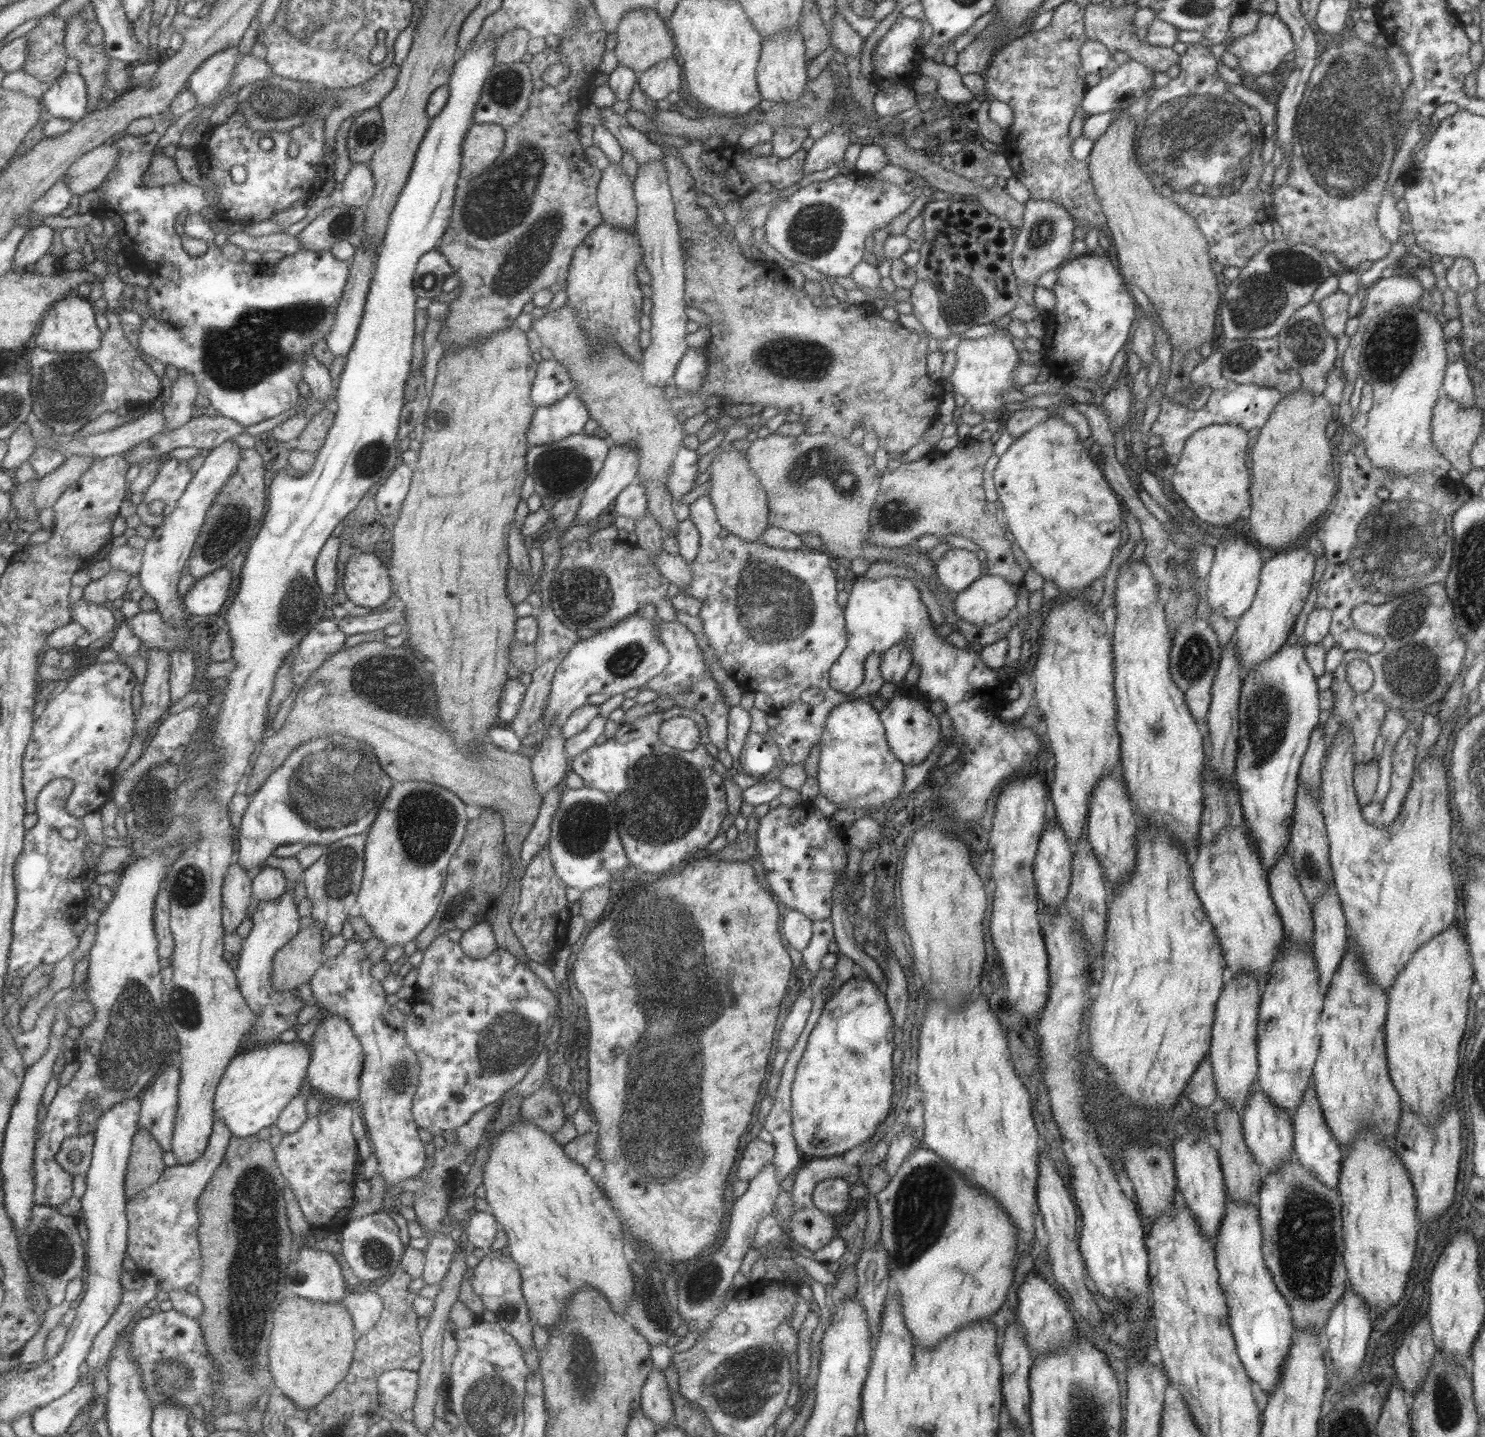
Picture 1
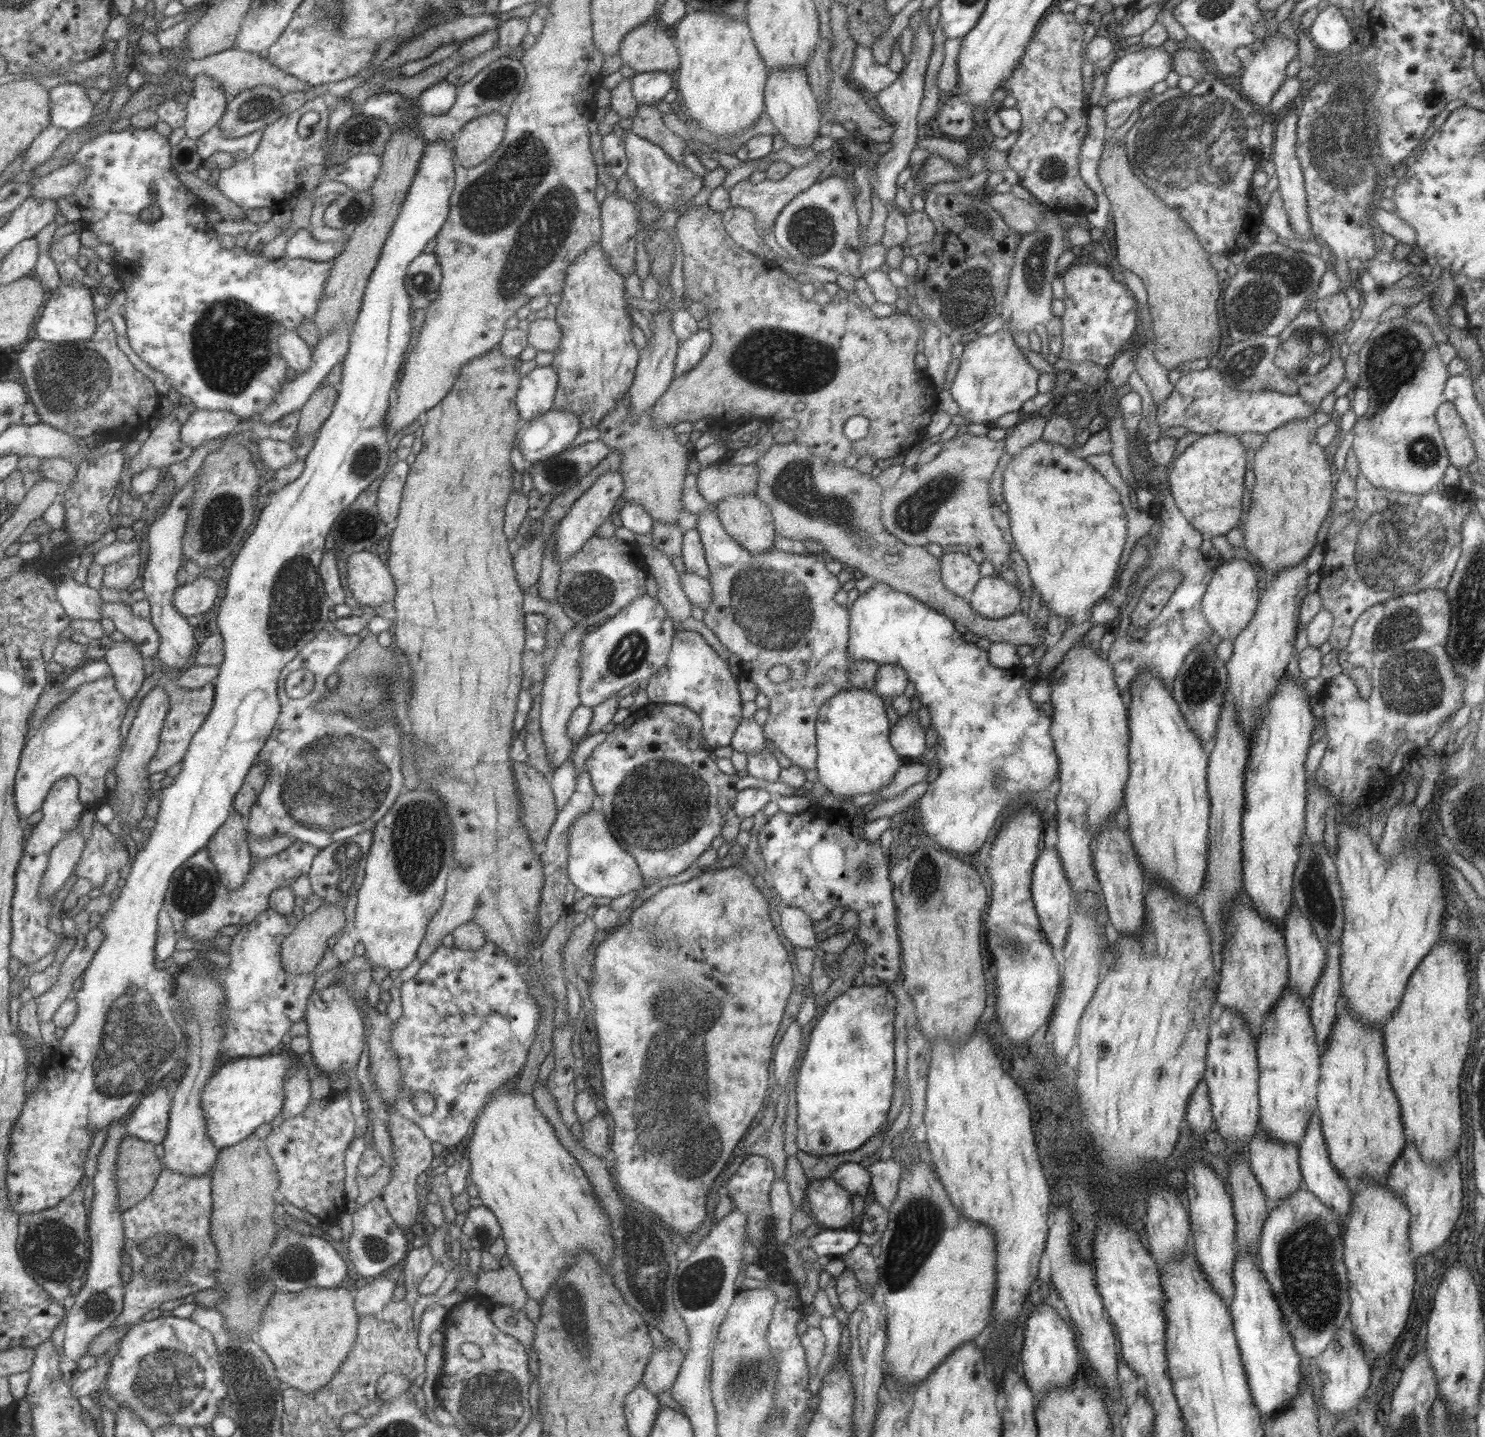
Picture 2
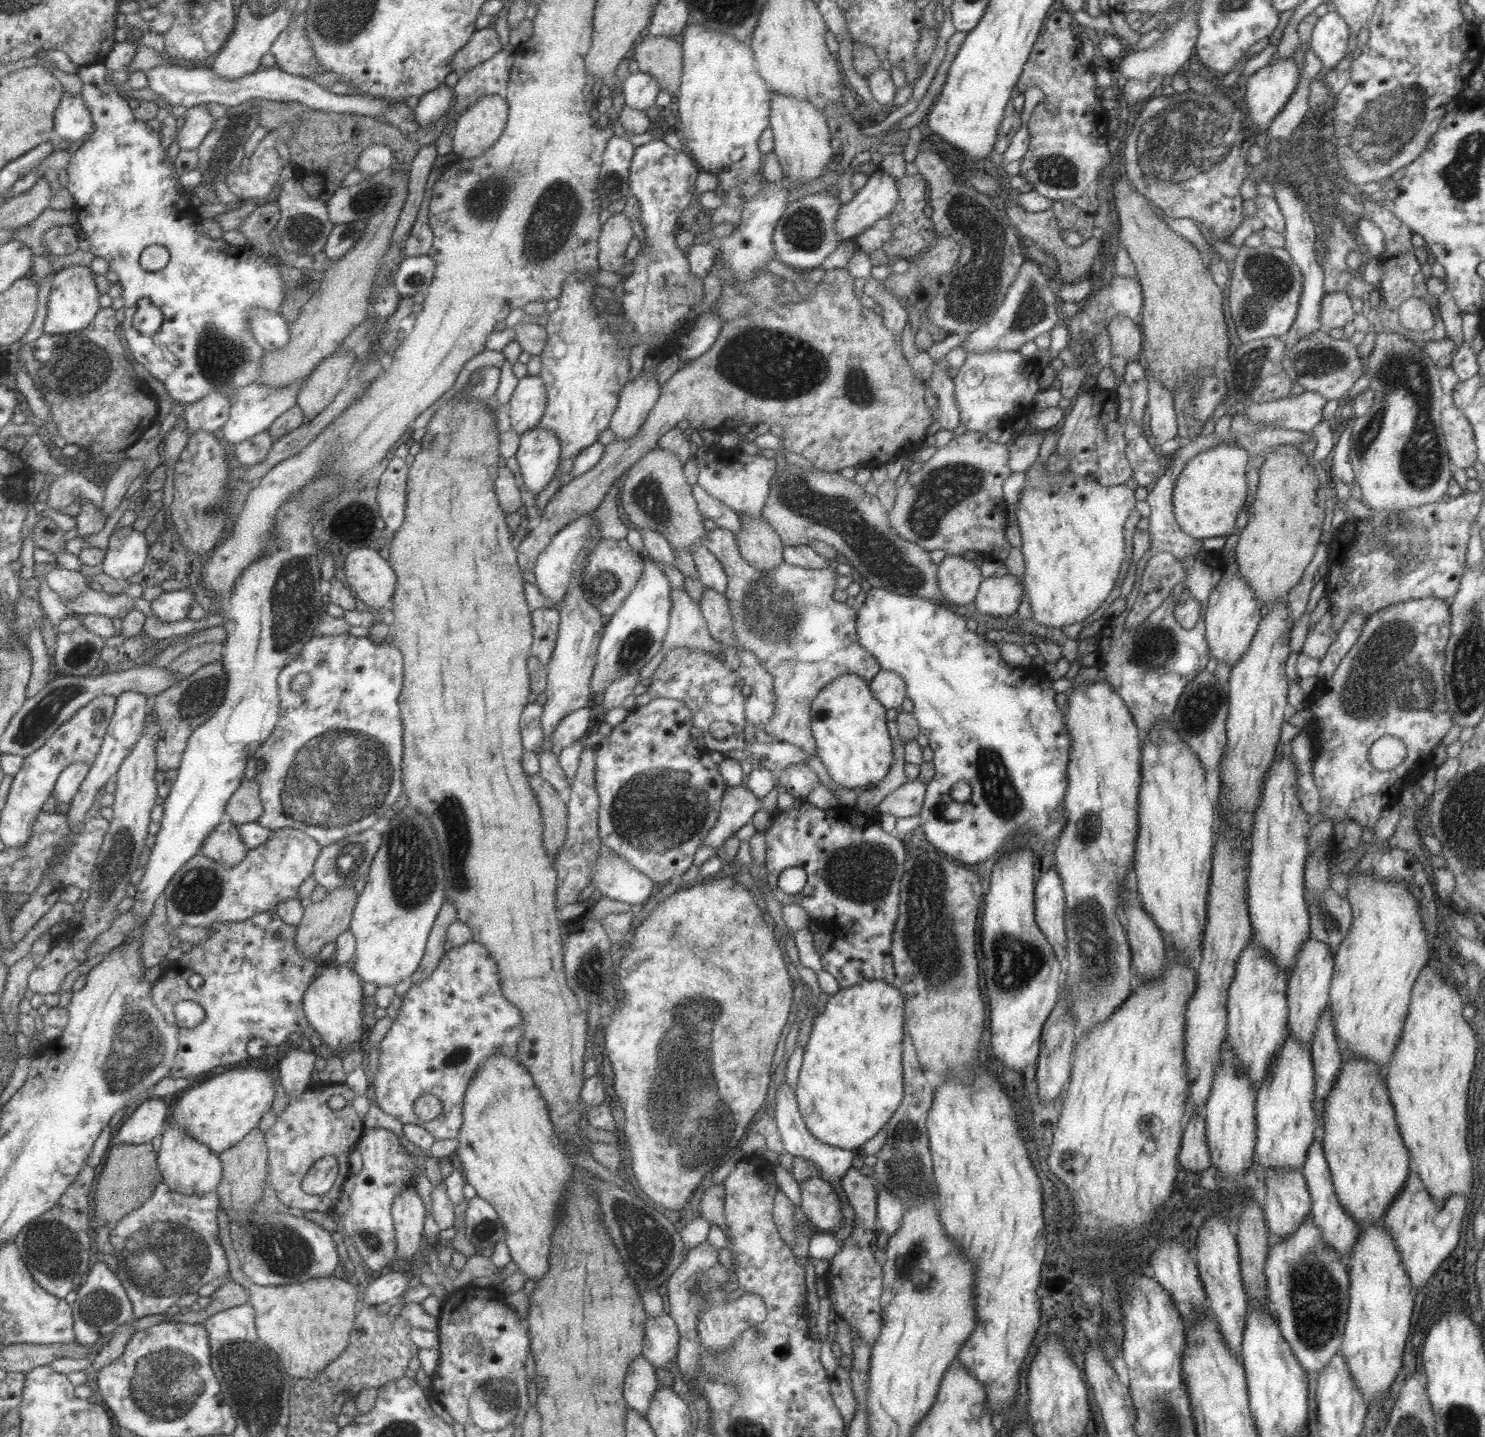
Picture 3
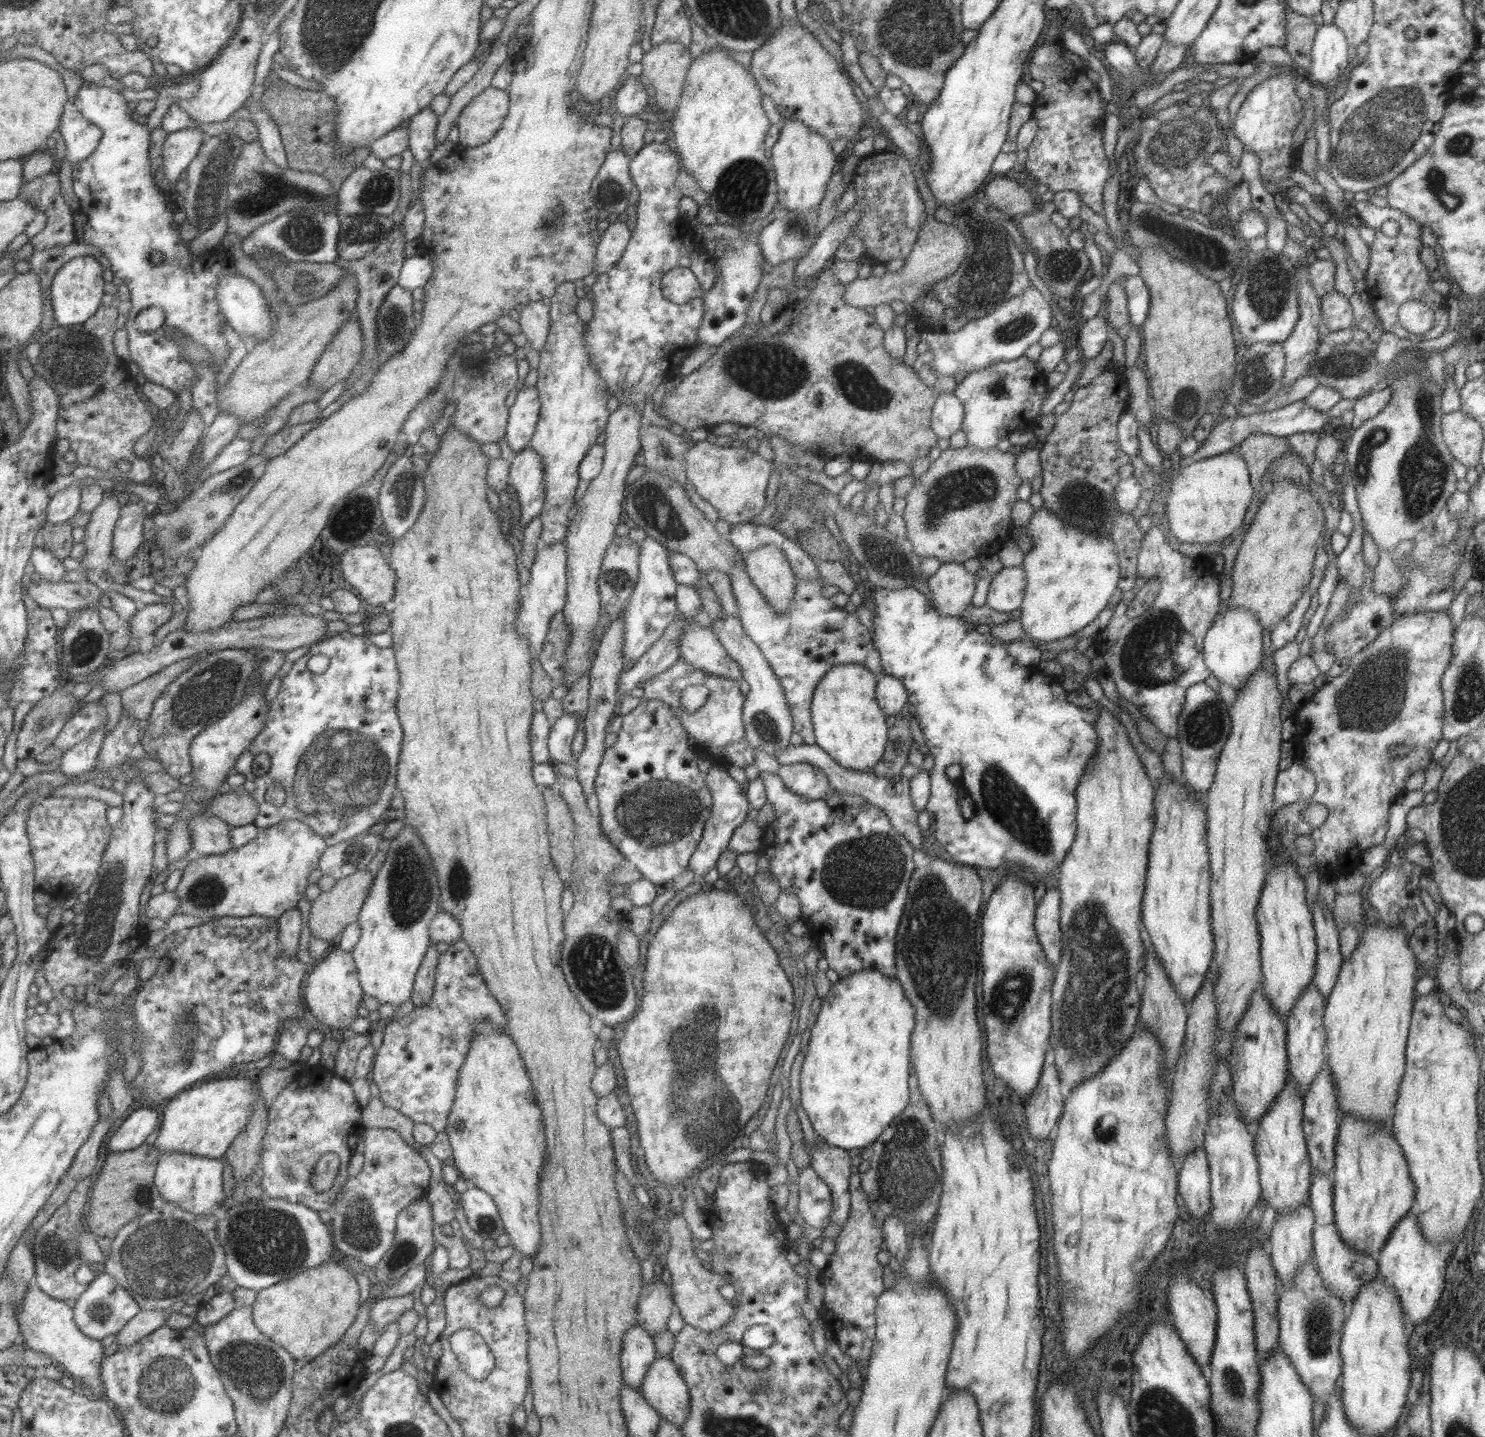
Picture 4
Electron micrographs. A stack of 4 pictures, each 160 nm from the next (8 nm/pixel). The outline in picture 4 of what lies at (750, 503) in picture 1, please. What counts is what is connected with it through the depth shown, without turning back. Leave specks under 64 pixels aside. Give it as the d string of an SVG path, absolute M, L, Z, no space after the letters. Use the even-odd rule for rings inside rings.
M771 543L750 550L744 554L744 569L754 587L778 613L787 608L796 578L779 548Z

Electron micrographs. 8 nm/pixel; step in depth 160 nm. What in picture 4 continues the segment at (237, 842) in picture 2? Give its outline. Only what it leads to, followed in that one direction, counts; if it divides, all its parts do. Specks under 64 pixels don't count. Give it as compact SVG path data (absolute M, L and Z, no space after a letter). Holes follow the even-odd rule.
M208 813L196 816L190 827L193 833L195 855L225 854L235 848L232 841L232 825L219 816Z

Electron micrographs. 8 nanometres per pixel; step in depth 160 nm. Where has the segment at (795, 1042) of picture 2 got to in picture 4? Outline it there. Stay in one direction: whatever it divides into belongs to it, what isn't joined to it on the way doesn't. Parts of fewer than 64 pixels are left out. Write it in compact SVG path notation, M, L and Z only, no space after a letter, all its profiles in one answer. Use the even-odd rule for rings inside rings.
M813 1142L813 1148L807 1150L811 1155L810 1167L829 1188L832 1199L830 1222L842 1227L848 1217L850 1197L848 1192L848 1178L851 1176L850 1157L844 1149L839 1149L823 1142Z

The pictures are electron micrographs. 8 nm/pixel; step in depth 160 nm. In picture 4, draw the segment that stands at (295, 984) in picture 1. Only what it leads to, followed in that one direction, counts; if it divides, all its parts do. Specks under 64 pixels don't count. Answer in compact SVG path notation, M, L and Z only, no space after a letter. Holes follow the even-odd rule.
M356 870L353 874L335 881L335 884L327 891L321 893L312 902L307 916L307 928L310 936L321 938L333 943L340 932L349 924L357 921L357 915L366 892L370 887L373 876L368 870Z

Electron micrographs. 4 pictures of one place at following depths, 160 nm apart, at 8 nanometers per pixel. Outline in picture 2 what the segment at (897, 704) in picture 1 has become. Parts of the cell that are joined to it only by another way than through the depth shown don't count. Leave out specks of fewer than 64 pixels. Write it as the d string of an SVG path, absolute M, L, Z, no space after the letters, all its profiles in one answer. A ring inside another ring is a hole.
M908 712L905 716L899 716L899 720L890 727L888 739L899 756L917 758L927 750L925 731L917 720L913 713Z

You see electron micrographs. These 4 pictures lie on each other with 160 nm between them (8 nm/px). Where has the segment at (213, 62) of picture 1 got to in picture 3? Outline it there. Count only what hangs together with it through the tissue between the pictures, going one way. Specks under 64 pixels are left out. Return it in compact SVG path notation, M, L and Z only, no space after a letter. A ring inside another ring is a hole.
M205 105L191 107L185 114L186 121L177 138L180 151L198 150L214 127L217 118Z

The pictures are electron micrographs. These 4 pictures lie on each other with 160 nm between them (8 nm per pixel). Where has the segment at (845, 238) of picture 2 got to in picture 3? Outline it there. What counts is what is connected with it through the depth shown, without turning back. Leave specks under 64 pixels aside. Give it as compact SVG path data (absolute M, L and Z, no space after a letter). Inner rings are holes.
M825 189L789 203L773 230L771 244L776 252L775 256L796 269L812 270L819 267L838 245L837 232L833 225L839 206L838 198L827 194Z

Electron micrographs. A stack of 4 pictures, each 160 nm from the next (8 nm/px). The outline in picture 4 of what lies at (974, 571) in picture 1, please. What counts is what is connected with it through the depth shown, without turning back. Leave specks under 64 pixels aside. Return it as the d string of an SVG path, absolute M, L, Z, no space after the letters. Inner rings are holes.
M940 563L939 568L926 579L935 610L942 615L959 617L970 606L976 580L962 563Z

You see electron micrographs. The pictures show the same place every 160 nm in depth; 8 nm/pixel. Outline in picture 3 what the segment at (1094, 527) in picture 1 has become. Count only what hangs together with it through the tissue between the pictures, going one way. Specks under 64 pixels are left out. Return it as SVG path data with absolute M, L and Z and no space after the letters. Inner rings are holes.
M1037 460L1025 468L1024 474L1025 487L1016 502L1014 515L1024 558L1023 586L1026 588L1031 620L1060 629L1087 618L1113 588L1113 582L1119 576L1119 566L1125 558L1123 524L1136 500L1124 484L1106 487L1073 473L1048 474Z

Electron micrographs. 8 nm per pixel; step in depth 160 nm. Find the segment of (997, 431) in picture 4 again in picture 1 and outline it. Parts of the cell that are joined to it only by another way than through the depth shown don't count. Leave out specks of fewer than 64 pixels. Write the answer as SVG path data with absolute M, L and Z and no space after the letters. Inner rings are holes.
M993 333L978 339L960 338L954 354L955 366L947 379L954 391L965 397L965 408L987 417L1002 416L1005 402L1001 402L1000 392L1021 387L1010 380L1010 372L1021 361L1009 337Z

